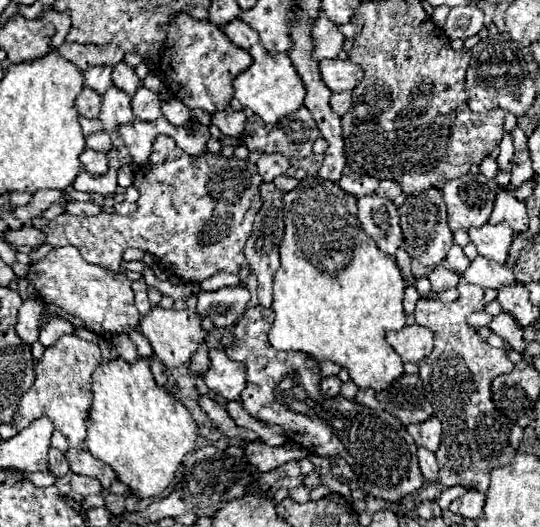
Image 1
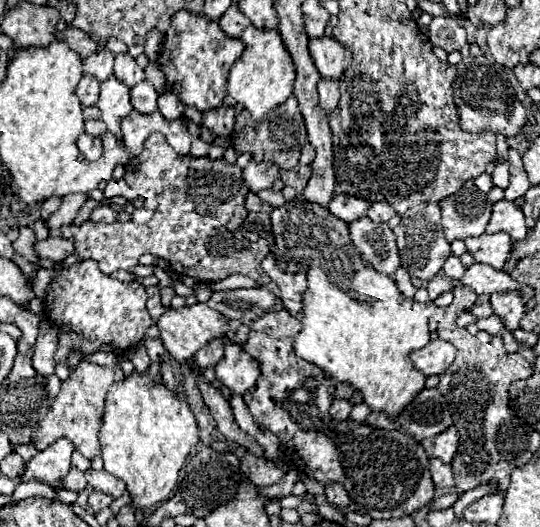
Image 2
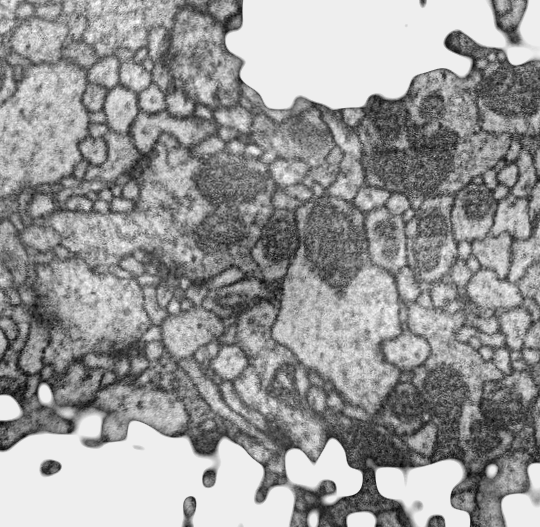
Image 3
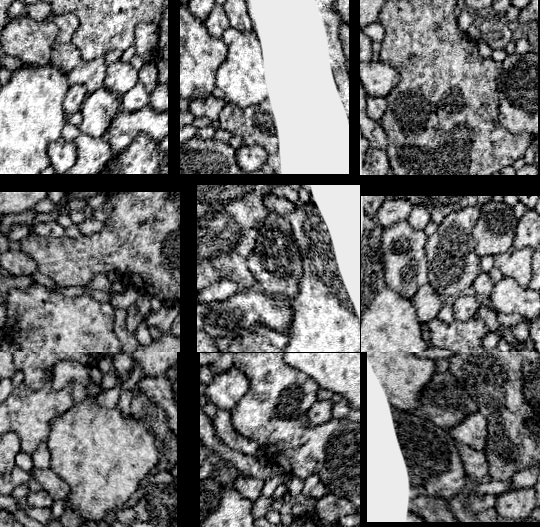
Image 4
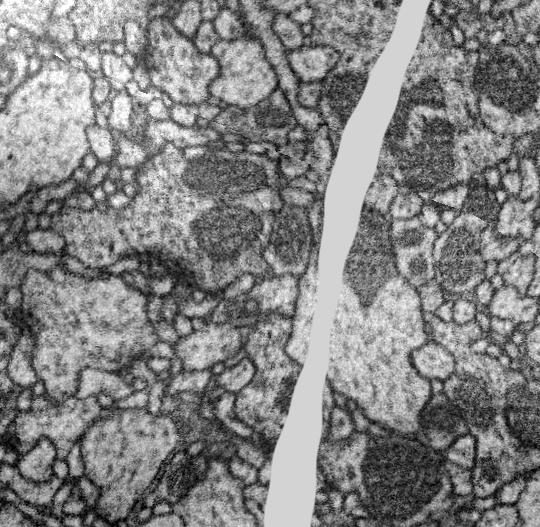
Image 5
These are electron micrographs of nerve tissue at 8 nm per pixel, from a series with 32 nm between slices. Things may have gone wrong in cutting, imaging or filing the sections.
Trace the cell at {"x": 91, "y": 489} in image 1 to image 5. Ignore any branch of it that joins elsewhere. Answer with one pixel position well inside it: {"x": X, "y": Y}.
{"x": 75, "y": 505}

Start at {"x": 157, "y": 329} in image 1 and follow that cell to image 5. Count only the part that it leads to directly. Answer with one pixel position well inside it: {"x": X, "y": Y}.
{"x": 214, "y": 344}

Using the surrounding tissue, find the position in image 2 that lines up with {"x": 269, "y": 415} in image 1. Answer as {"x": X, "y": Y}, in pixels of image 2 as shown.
{"x": 272, "y": 423}

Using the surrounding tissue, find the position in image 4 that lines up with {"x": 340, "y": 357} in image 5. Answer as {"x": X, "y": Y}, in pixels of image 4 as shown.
{"x": 336, "y": 361}

